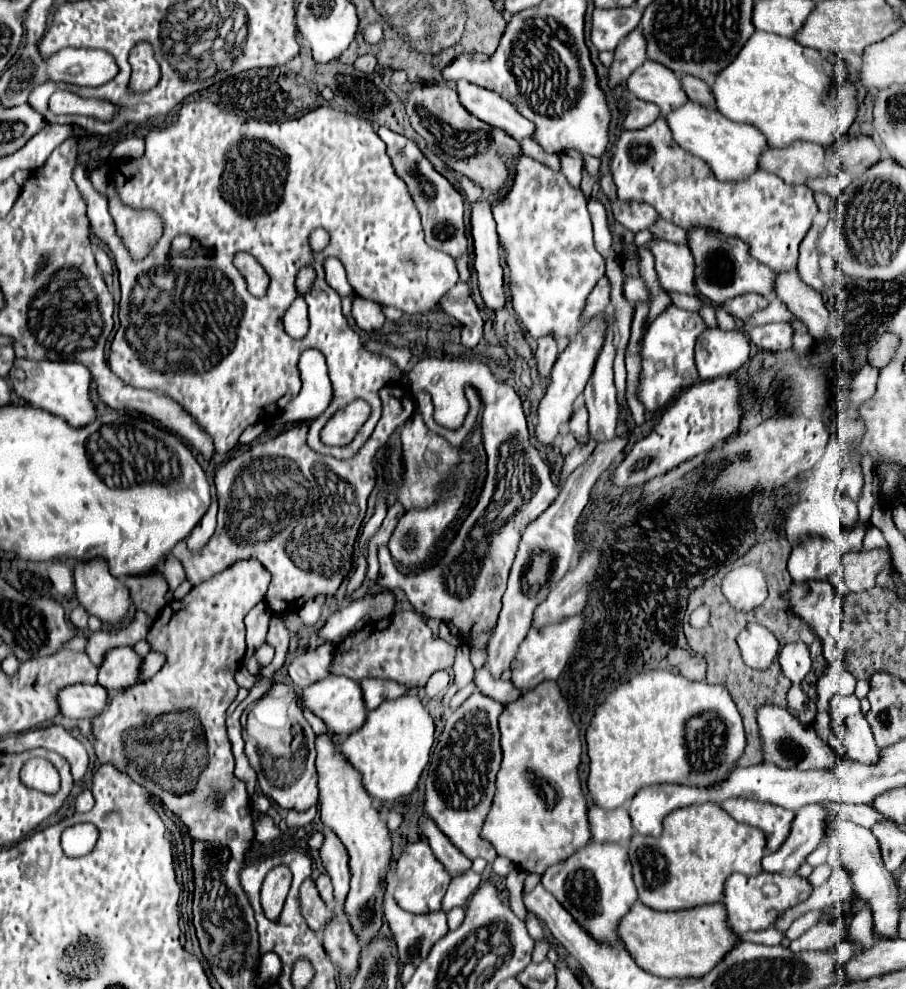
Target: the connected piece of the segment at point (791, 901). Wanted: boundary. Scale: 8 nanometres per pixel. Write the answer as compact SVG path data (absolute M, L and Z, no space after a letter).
M732 874L724 882L724 906L728 912L728 926L734 934L744 934L750 930L764 930L768 928L778 914L782 914L786 908L804 902L810 896L812 888L806 878L800 876L780 876L780 874L758 874L758 876L742 876Z

